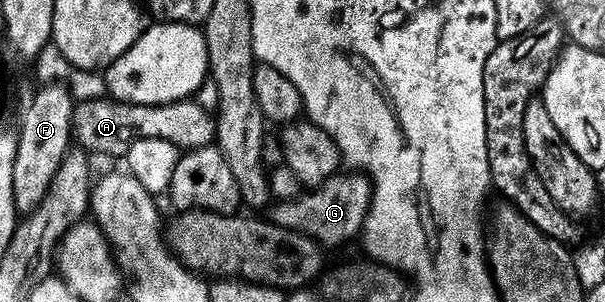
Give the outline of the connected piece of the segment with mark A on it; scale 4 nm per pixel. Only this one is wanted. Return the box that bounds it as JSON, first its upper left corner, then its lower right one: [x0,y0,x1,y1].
[71,97,216,157]

